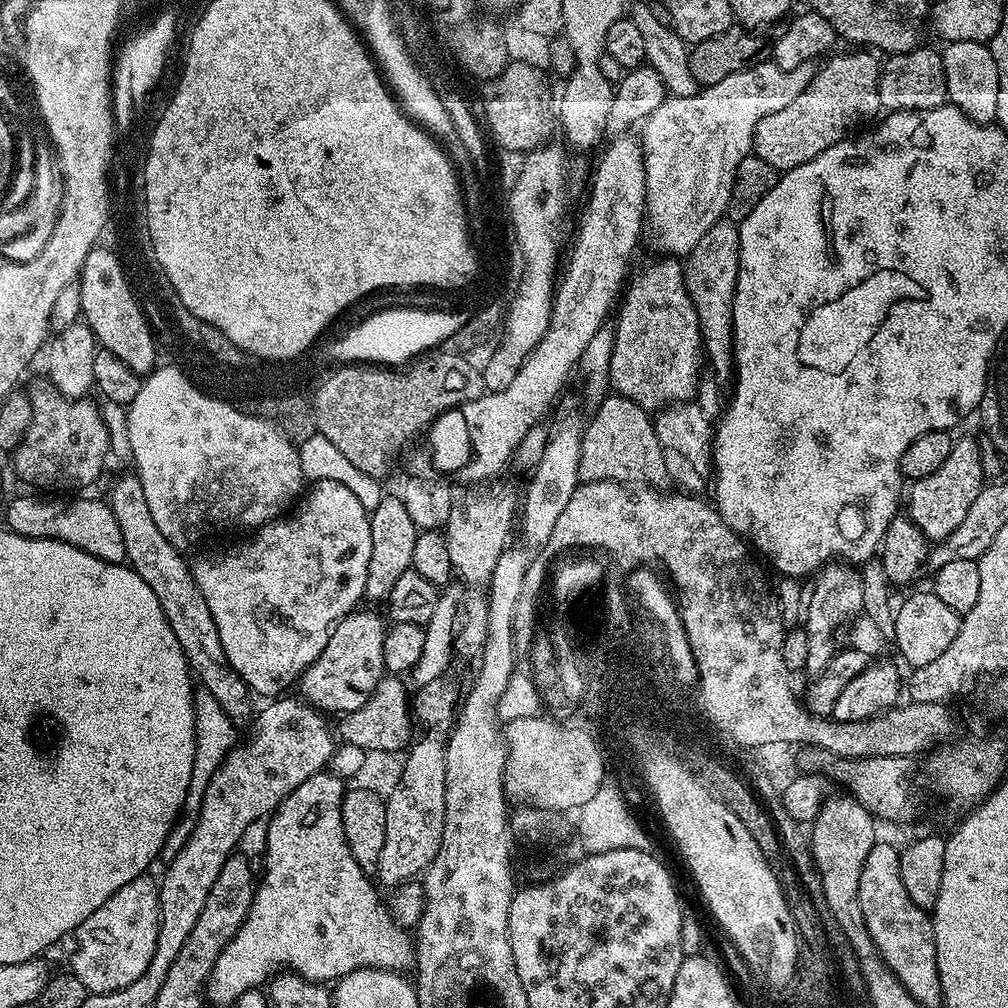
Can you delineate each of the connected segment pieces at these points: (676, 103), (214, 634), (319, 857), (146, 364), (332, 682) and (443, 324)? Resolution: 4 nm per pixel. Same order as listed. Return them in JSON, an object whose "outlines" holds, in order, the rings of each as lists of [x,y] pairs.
{"outlines":[[[[757,62],[746,70],[738,70],[738,74],[730,74],[730,78],[722,78],[722,82],[701,87],[693,96],[669,95],[662,106],[658,106],[658,110],[654,110],[654,114],[639,125],[638,139],[646,174],[646,224],[650,232],[652,228],[657,242],[668,251],[665,253],[669,257],[687,257],[694,246],[702,242],[702,234],[725,219],[735,172],[739,163],[753,151],[752,139],[758,122],[762,122],[766,114],[778,114],[778,110],[790,106],[790,102],[794,102],[794,98],[798,98],[798,94],[810,86],[816,70],[815,63],[794,66],[794,70],[782,70],[771,62]]],[[[128,470],[112,484],[106,495],[106,502],[112,508],[114,518],[118,518],[118,526],[122,529],[122,542],[127,563],[139,574],[142,582],[154,590],[154,598],[162,606],[166,614],[166,622],[170,622],[170,630],[174,630],[174,638],[178,638],[178,646],[182,646],[188,667],[192,669],[195,679],[218,698],[218,702],[226,714],[237,726],[247,725],[253,719],[253,693],[230,666],[226,658],[226,650],[222,650],[222,638],[218,638],[218,626],[214,626],[214,614],[210,614],[210,606],[206,606],[206,598],[202,598],[202,590],[198,590],[198,582],[194,582],[192,565],[181,549],[175,548],[158,530],[154,518],[150,515],[150,505],[146,503],[146,494],[142,490],[142,482],[135,471]]],[[[325,770],[302,782],[271,813],[267,821],[268,837],[264,840],[264,877],[259,877],[246,922],[222,954],[218,954],[218,962],[214,962],[206,989],[211,1003],[213,1000],[216,1004],[235,1005],[246,990],[267,985],[285,970],[304,980],[332,982],[359,968],[387,968],[389,972],[404,974],[415,965],[413,933],[405,925],[397,924],[391,911],[380,905],[373,877],[362,870],[351,853],[342,820],[345,791],[345,781]]],[[[111,247],[92,248],[90,254],[86,254],[84,268],[80,271],[78,279],[82,290],[80,314],[83,323],[95,334],[97,345],[110,350],[114,358],[122,358],[122,362],[126,362],[130,370],[141,374],[152,372],[158,364],[157,339],[144,316],[136,292],[129,284],[120,256]]],[[[353,610],[342,620],[336,621],[333,629],[328,634],[328,645],[322,654],[310,667],[303,672],[298,681],[299,695],[307,700],[313,708],[320,709],[325,714],[347,714],[366,706],[366,702],[374,694],[378,682],[384,679],[386,669],[384,666],[384,634],[386,620],[383,615],[376,612],[360,612]]],[[[394,308],[370,319],[359,330],[352,332],[344,343],[337,345],[339,357],[365,357],[372,366],[399,366],[417,356],[439,349],[441,342],[465,324],[466,316],[460,312],[427,312],[424,308]]]]}

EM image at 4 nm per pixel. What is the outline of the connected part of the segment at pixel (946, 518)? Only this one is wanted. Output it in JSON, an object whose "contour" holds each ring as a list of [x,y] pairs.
{"contour":[[[964,436],[953,439],[952,449],[946,458],[946,462],[942,462],[942,466],[938,466],[938,470],[934,470],[934,474],[926,474],[926,478],[911,481],[909,490],[906,492],[906,512],[911,516],[912,521],[920,527],[922,534],[926,534],[926,538],[930,542],[939,542],[945,540],[950,534],[954,534],[954,530],[958,530],[958,526],[962,526],[962,521],[966,518],[974,498],[978,498],[978,494],[982,491],[986,483],[986,477],[982,470],[982,454],[980,453],[981,441],[971,440],[970,437]]]}

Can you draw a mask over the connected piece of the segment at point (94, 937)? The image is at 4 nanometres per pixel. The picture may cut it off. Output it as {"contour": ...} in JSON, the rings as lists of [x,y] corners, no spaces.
{"contour":[[[145,874],[126,882],[122,890],[110,894],[86,922],[82,922],[74,933],[76,949],[72,952],[72,966],[70,972],[85,984],[89,993],[113,992],[119,988],[130,986],[130,982],[138,982],[142,974],[150,966],[150,958],[154,958],[154,948],[158,942],[158,928],[160,926],[160,890],[155,879]]]}

